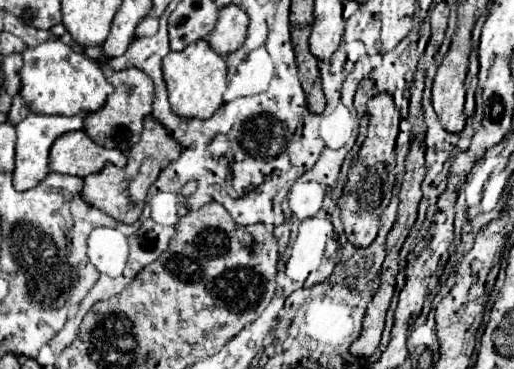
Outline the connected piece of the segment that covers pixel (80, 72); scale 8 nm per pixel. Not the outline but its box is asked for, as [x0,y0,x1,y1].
[19,38,115,116]

